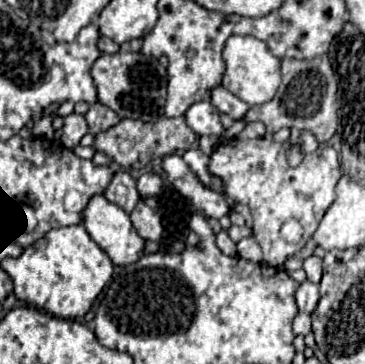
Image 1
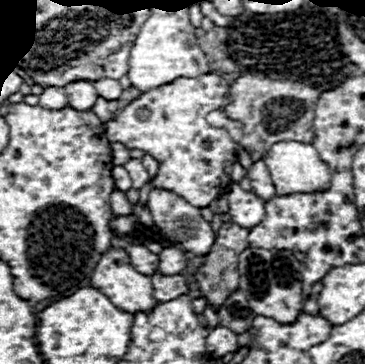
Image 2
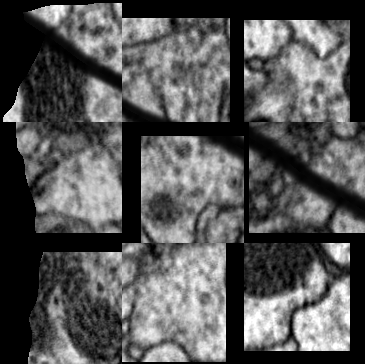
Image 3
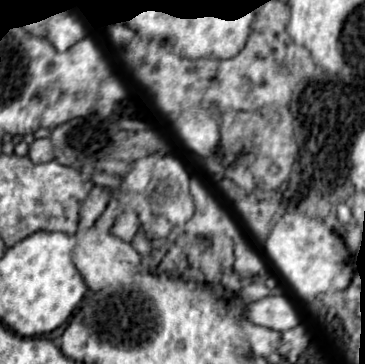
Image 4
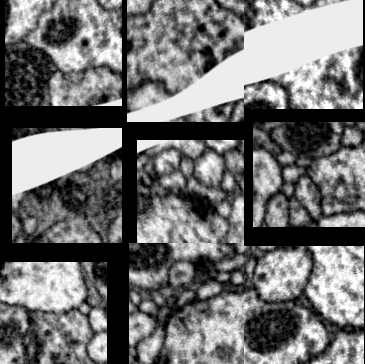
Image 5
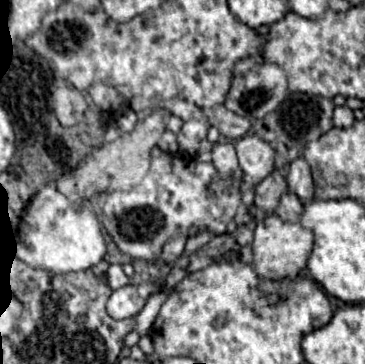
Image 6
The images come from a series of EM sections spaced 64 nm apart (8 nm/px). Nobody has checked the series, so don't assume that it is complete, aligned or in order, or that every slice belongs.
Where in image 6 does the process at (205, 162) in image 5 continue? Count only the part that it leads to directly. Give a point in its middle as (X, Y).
(193, 133)

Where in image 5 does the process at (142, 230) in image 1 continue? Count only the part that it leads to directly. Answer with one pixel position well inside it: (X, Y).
(277, 217)

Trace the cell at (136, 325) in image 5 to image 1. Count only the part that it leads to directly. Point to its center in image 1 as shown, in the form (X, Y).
(307, 295)

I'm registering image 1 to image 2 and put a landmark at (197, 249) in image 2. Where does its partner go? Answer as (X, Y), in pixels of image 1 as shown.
(161, 166)

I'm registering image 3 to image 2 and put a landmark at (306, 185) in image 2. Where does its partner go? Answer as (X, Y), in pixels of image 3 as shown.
(156, 92)

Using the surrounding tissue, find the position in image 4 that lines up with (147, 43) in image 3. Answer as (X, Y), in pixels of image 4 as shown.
(193, 60)

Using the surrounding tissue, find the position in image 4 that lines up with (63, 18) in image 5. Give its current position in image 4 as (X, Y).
(283, 53)

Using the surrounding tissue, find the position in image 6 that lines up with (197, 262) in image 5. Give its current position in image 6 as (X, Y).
(189, 227)

